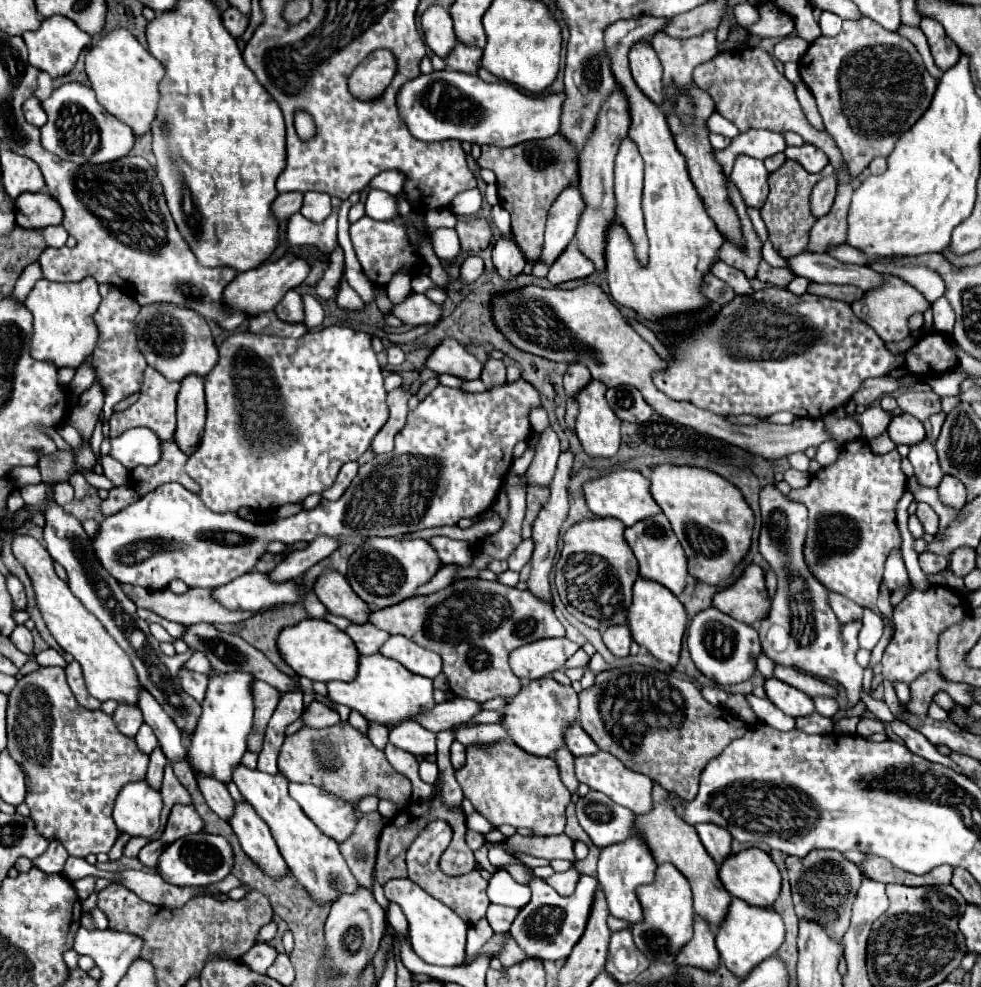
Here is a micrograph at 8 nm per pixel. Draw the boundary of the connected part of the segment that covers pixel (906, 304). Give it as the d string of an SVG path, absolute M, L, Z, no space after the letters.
M885 276L885 286L881 286L881 290L871 290L865 294L865 298L861 298L861 302L853 302L853 312L857 318L861 318L861 322L871 326L885 344L889 344L889 342L901 342L903 338L907 338L909 316L915 312L925 312L929 306L931 304L913 286L899 280L897 276Z

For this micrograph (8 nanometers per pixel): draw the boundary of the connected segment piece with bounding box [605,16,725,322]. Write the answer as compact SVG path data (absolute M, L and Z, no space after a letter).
M641 16L633 20L615 22L605 30L607 52L613 62L613 74L617 82L625 82L625 90L629 90L629 108L631 126L628 136L636 142L643 162L645 162L645 190L643 190L643 212L645 212L645 228L649 236L649 266L637 266L637 258L633 258L633 246L629 246L629 238L625 238L625 230L613 224L609 230L609 250L607 250L607 278L611 296L617 304L635 310L641 318L649 322L661 322L673 316L685 316L699 312L709 306L709 298L701 292L703 278L711 272L713 264L719 260L719 248L725 238L719 234L713 220L705 214L705 206L699 200L697 190L687 174L685 158L677 152L673 134L669 134L669 126L665 122L665 114L659 106L653 106L647 98L643 98L641 90L633 82L629 74L629 50L641 38L655 34L665 26L665 18Z

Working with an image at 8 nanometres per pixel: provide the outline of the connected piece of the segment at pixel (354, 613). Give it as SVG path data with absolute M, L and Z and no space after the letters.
M323 570L313 584L313 590L321 604L337 616L349 618L353 624L365 624L369 620L369 606L357 598L347 578L335 570Z

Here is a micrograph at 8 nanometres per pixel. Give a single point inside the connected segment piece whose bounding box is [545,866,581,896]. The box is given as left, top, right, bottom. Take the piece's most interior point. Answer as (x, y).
(564, 883)

